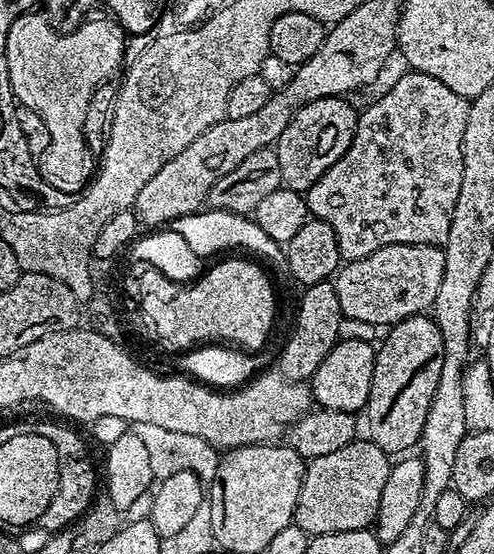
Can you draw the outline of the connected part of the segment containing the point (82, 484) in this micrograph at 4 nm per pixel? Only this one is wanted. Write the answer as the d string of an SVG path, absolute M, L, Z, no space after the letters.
M41 422L35 426L36 433L47 436L47 440L55 444L57 453L57 492L39 519L40 525L45 525L49 532L56 532L76 523L92 505L99 490L99 470L98 467L97 470L93 467L93 458L89 455L84 440L72 430L72 425L57 422Z

